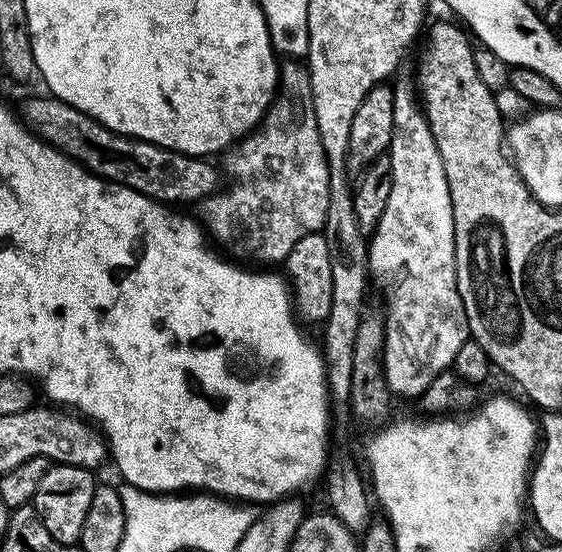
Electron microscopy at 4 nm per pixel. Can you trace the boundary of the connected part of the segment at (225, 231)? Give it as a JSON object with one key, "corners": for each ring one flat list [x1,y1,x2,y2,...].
{"corners":[[285,61,280,64,279,90,264,119,245,138,238,139,224,152,225,171,233,178,233,184,226,191,221,189,205,196,199,203,199,219,212,242,218,248,226,247,234,260,245,265,284,264,285,259,293,254,295,241,320,232,327,217,329,176,326,168,319,165,323,159,321,138,312,106,306,100,304,103,297,92,297,67,293,63,296,62]]}

